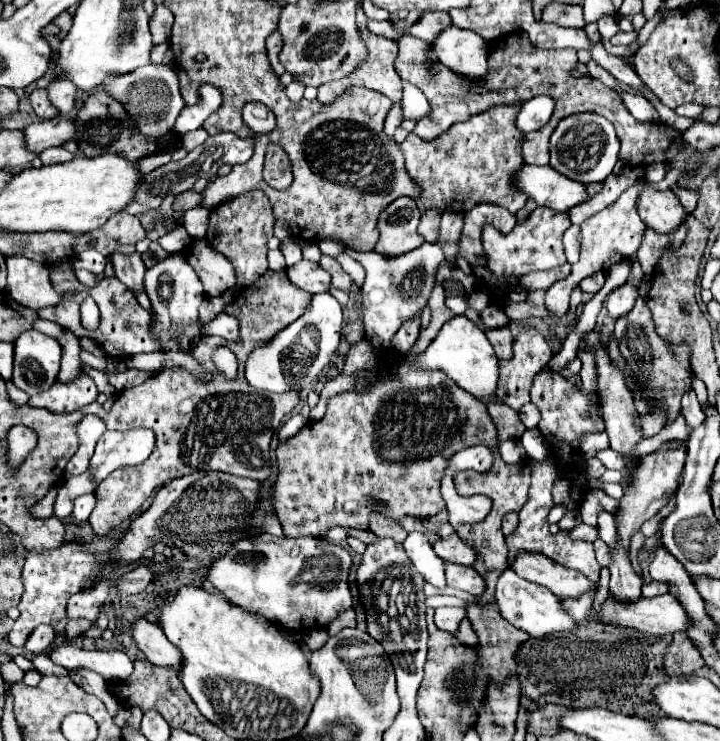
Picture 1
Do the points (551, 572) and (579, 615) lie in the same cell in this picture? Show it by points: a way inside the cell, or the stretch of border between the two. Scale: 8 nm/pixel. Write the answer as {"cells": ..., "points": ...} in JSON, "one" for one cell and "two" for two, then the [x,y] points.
{"cells":"two","points":[[561,599],[575,599],[581,597],[582,595],[585,595],[586,593],[591,593],[591,591],[597,590]]}

